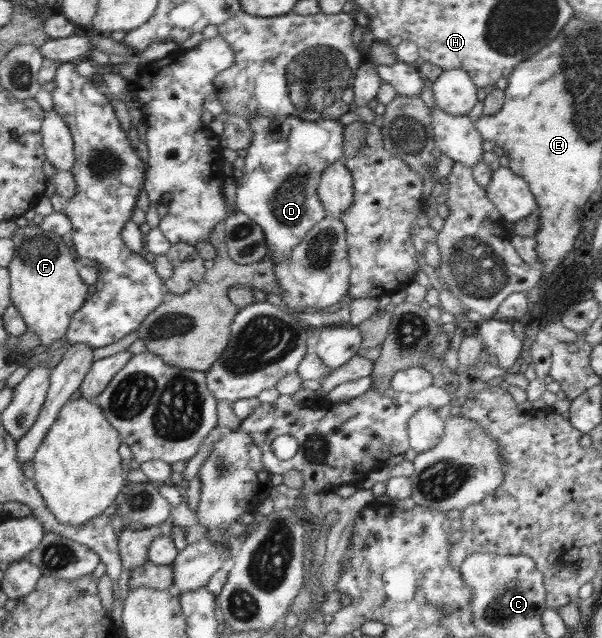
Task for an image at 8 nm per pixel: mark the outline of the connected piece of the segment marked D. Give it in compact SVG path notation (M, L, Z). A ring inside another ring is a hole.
M253 115L249 117L248 122L253 137L251 137L251 144L246 148L245 165L236 175L235 210L246 214L261 226L268 242L267 248L269 248L265 255L271 256L273 264L277 265L289 257L291 249L303 241L312 226L315 226L322 218L329 216L317 196L317 187L323 170L343 157L345 126L339 122L338 118L303 121L291 115Z

